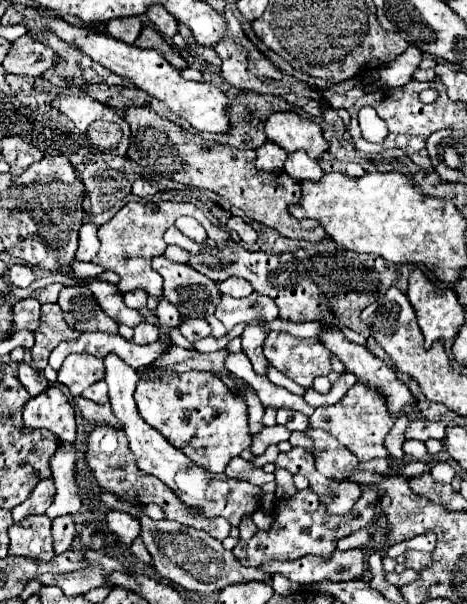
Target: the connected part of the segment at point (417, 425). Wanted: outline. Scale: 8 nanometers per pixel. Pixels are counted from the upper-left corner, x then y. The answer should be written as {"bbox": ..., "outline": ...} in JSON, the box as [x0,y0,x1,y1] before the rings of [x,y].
{"bbox":[405,418,445,442],"outline":[[[421,418],[421,420],[413,420],[407,430],[405,430],[405,438],[407,440],[421,440],[421,442],[427,442],[429,438],[437,438],[437,440],[443,440],[445,438],[445,422],[435,422],[435,420],[427,420],[427,418]]]}

